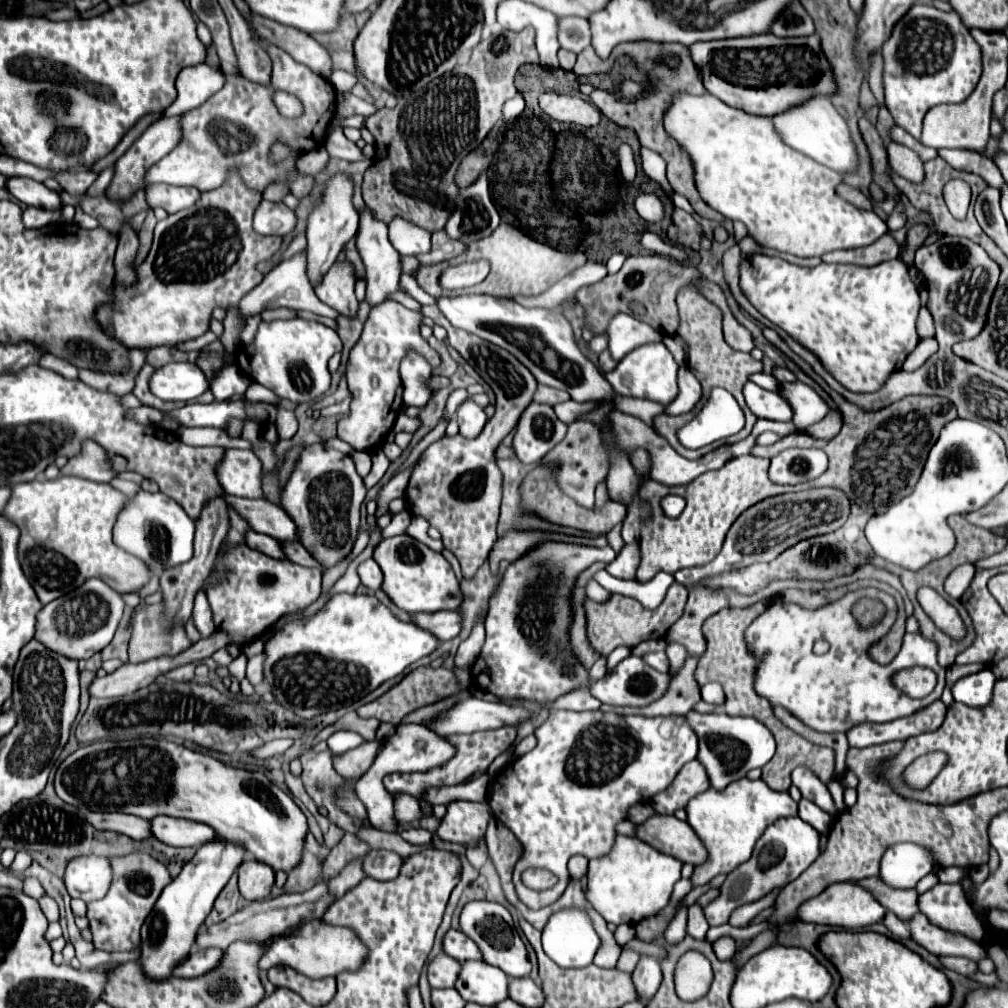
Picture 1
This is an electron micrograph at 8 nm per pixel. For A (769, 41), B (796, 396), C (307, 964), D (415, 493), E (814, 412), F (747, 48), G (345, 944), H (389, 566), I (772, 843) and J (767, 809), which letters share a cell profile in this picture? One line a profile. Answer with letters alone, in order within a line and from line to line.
A F
B E
C G
D
H
I
J

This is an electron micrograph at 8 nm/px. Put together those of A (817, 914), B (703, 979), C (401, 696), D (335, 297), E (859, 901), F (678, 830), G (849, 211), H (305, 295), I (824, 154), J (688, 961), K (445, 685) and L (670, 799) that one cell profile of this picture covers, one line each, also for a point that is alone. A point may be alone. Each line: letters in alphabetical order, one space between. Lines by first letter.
A E
B J
C K
D
F
G
H
I
L

